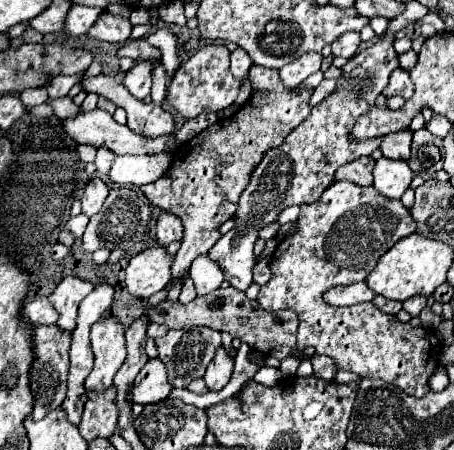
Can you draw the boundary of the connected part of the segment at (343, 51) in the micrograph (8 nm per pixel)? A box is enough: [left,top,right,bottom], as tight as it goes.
[332,32,360,58]

